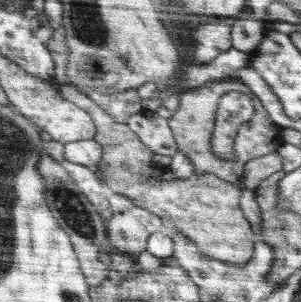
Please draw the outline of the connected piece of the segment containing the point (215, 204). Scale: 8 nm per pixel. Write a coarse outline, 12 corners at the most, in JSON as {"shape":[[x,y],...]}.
{"shape":[[77,86],[104,147],[109,193],[156,214],[202,254],[253,259],[240,190],[211,172],[181,178]]}

